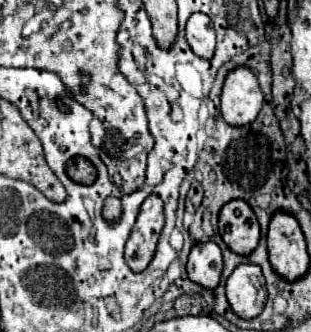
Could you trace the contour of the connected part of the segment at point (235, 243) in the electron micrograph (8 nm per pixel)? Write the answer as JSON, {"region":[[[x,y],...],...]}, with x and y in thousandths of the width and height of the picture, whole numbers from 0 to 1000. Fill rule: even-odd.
{"region":[[[746,602],[707,633],[701,693],[727,741],[772,771],[797,771],[836,729],[830,663],[778,602]]]}

